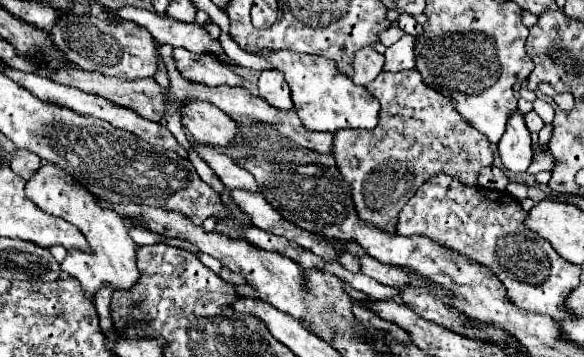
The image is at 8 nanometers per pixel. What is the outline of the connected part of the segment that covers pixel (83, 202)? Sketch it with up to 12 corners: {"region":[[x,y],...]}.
{"region":[[52,163],[26,183],[42,211],[76,225],[90,251],[60,263],[94,297],[138,283],[118,213]]}

